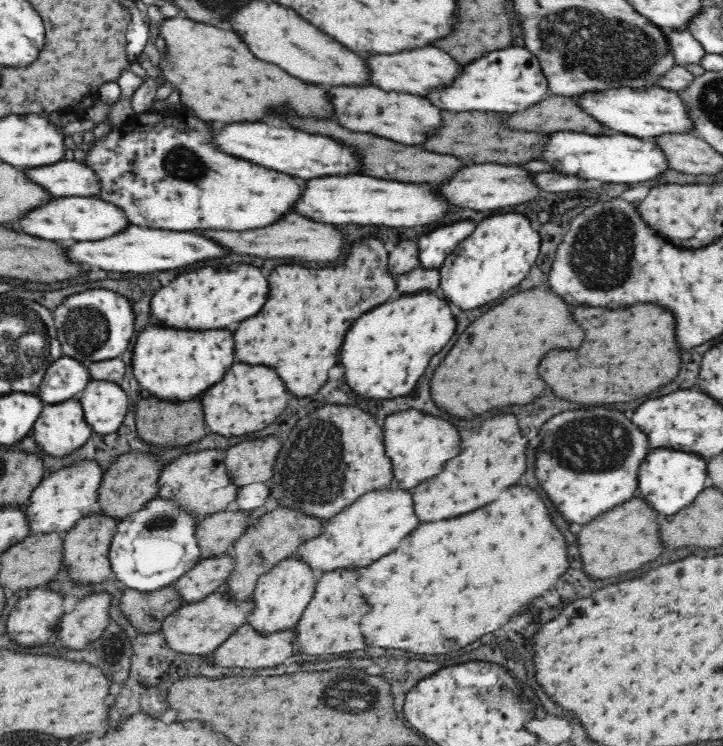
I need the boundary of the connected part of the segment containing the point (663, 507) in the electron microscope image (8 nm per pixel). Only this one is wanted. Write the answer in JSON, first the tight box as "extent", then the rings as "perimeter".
{"extent":[638,448,706,516],"perimeter":[[[656,448],[656,452],[650,452],[644,464],[638,468],[638,482],[640,482],[640,492],[644,500],[652,508],[656,506],[654,510],[668,516],[692,504],[694,498],[704,490],[704,480],[706,480],[706,462],[698,460],[698,456],[692,456],[690,452]]]}

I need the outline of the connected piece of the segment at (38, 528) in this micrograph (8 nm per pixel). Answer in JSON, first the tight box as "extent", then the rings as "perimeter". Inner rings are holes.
{"extent":[25,458,105,534],"perimeter":[[[95,458],[78,460],[66,468],[49,472],[30,495],[25,507],[31,534],[58,532],[65,534],[85,516],[96,510],[98,489],[104,480],[105,470]]]}

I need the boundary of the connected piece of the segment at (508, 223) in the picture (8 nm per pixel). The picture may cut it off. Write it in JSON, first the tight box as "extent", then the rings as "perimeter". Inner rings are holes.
{"extent":[440,214,538,310],"perimeter":[[[498,214],[482,220],[476,230],[464,240],[442,264],[440,288],[444,298],[462,310],[474,310],[520,284],[538,256],[538,232],[532,230],[526,216]]]}

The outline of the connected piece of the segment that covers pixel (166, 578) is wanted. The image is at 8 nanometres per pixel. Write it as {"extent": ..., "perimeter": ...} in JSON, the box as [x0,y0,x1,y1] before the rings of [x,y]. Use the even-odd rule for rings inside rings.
{"extent":[109,495,202,592],"perimeter":[[[159,495],[144,505],[142,510],[117,521],[117,531],[109,548],[109,559],[117,580],[127,588],[152,592],[174,584],[184,572],[192,570],[202,560],[196,538],[200,518],[186,514],[176,502]]]}

